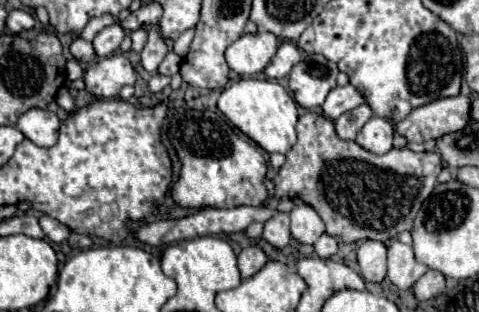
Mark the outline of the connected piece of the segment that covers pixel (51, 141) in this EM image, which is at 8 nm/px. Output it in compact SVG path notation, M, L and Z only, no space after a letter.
M30 109L18 119L18 129L38 147L52 147L58 143L60 119L50 109Z

